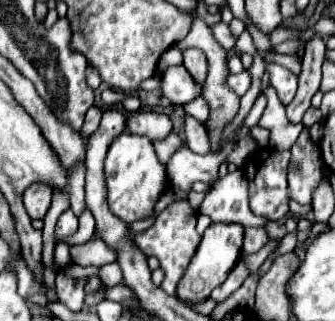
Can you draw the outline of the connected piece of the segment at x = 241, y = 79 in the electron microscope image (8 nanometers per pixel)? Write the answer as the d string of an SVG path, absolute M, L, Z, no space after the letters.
M241 72L241 74L235 74L235 76L229 76L227 78L227 86L237 94L237 96L243 96L247 92L247 88L251 86L251 76L249 72Z

